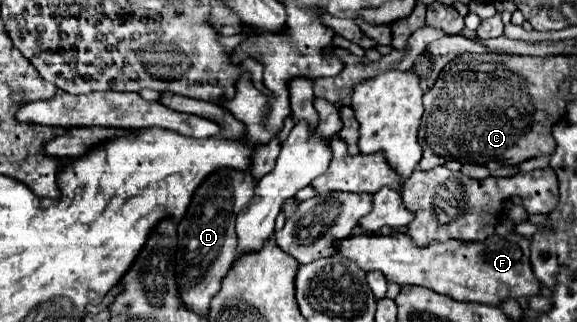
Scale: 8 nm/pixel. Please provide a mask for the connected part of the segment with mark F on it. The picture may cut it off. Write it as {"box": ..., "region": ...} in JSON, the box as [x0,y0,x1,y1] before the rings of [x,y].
{"box":[333,234,539,306],"region":[[[359,234],[333,242],[335,252],[343,258],[351,258],[361,270],[379,270],[387,282],[417,284],[445,294],[459,302],[479,302],[499,306],[505,298],[527,298],[539,292],[539,282],[533,276],[529,264],[529,240],[519,234],[499,236],[493,234],[483,242],[429,242],[427,246],[415,246],[409,234]]]}

